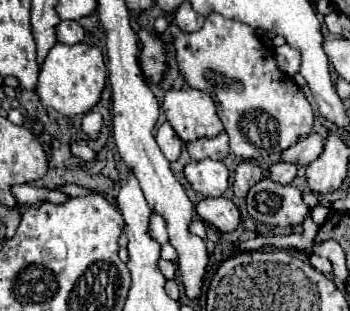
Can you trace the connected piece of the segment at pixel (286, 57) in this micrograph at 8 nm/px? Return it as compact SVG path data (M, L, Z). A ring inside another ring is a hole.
M283 44L283 46L275 48L275 62L277 62L279 70L283 70L289 76L293 76L299 70L301 56L299 56L299 52L295 48L291 48L289 44Z

